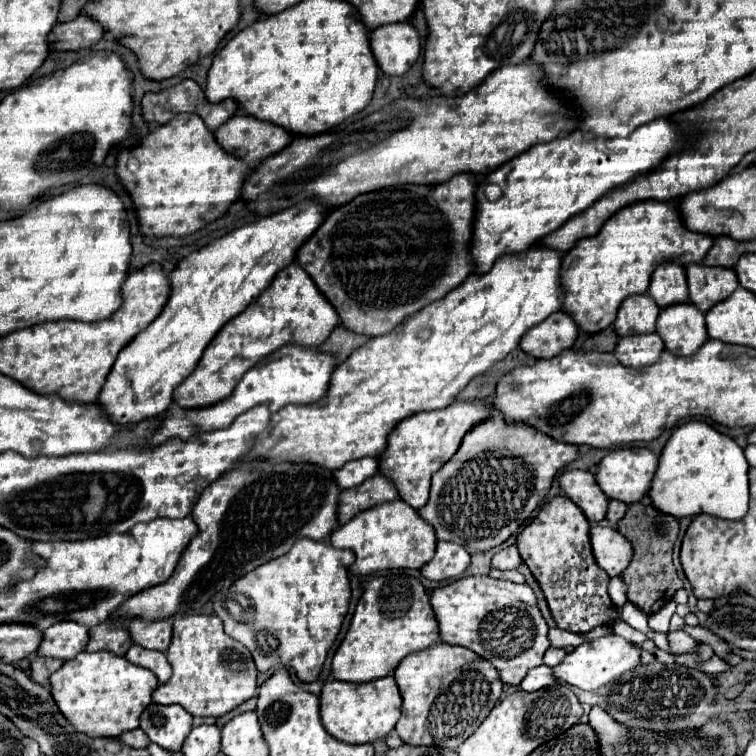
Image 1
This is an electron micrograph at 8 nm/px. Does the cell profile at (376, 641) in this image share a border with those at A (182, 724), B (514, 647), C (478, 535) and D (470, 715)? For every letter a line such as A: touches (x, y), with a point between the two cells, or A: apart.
A: apart
B: touches (434, 616)
C: apart
D: touches (413, 652)

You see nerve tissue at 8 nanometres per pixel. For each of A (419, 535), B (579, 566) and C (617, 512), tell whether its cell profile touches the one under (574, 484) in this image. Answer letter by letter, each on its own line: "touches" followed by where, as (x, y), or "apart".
A: apart
B: touches (578, 507)
C: touches (606, 509)

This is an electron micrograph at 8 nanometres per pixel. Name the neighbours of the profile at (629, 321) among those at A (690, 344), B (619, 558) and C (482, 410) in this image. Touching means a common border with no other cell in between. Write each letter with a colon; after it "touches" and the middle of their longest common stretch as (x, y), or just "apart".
A: touches (656, 319)
B: apart
C: apart

